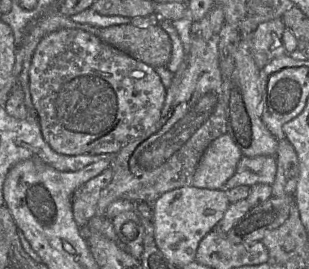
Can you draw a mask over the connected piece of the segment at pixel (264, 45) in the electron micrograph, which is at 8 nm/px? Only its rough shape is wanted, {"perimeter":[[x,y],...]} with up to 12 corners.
{"perimeter":[[281,18],[251,34],[252,55],[261,70],[286,53]]}

